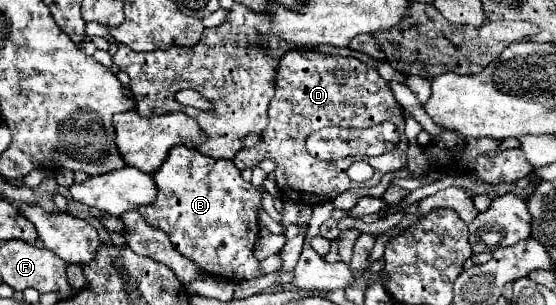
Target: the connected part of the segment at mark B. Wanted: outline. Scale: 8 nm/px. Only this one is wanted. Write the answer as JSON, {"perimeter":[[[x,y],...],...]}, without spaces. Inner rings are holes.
{"perimeter":[[[174,146],[168,158],[164,160],[162,168],[154,174],[154,180],[158,186],[156,202],[138,208],[146,224],[168,234],[172,246],[182,256],[196,262],[206,274],[214,278],[238,282],[260,276],[260,268],[258,268],[260,262],[254,256],[254,242],[260,230],[256,228],[256,212],[262,208],[262,186],[254,188],[252,182],[246,182],[232,160],[214,160],[210,156],[204,156],[196,148],[188,148],[188,146]]]}

